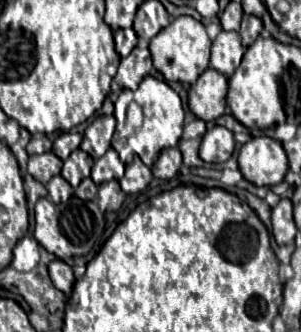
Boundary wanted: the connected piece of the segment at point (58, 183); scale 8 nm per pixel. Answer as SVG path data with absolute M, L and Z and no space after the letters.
M61 175L53 177L53 179L47 183L47 191L49 191L49 199L51 199L53 203L65 203L65 201L69 201L69 197L73 195L73 187L71 187Z

